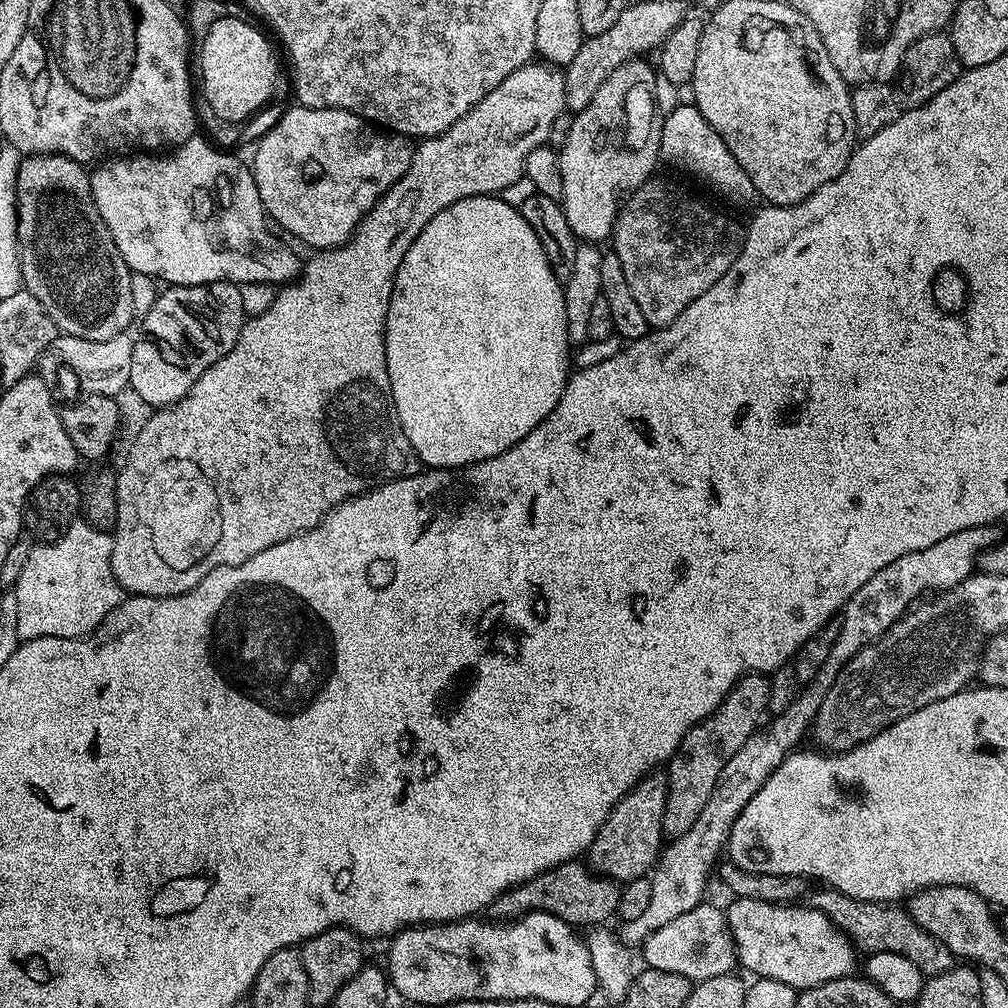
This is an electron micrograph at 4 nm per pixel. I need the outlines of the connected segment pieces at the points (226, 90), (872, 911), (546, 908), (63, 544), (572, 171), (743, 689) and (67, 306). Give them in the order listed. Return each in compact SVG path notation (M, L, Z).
M235 14L223 16L199 45L200 76L204 79L207 107L227 120L244 122L272 96L276 84L276 56L272 44L252 24L239 20Z
M827 886L819 889L810 900L811 907L816 908L822 914L826 914L832 923L852 941L857 949L865 953L889 952L890 954L902 954L918 966L918 970L925 978L937 976L954 966L952 951L939 944L926 929L918 926L914 918L903 907L895 903L875 904L869 900L855 900L846 894L837 892Z
M580 862L559 864L556 868L546 870L506 890L487 908L487 915L496 922L511 922L531 912L549 912L573 926L607 925L608 919L616 916L620 888L617 881L609 880L607 876L597 874L581 864Z
M83 522L72 525L57 540L37 543L31 550L14 587L18 602L18 638L21 642L38 638L91 636L108 615L120 605L122 589L112 569L112 536Z
M627 60L598 86L590 106L572 116L570 134L559 149L562 203L577 241L607 241L622 201L648 183L660 160L660 124L653 100L657 73L646 61Z
M749 672L732 687L730 694L726 694L722 703L704 721L685 734L678 750L666 764L668 797L664 815L665 837L675 838L686 834L686 830L698 822L702 806L706 806L706 802L710 802L710 794L714 794L714 782L718 782L718 774L722 774L726 762L738 754L746 738L750 738L761 727L760 715L768 712L769 702L769 677L759 672Z
M59 154L25 155L21 159L20 169L17 171L16 206L17 254L21 266L23 291L34 294L34 298L38 298L38 302L42 302L42 310L46 310L46 314L50 314L50 318L63 335L74 338L90 338L94 342L102 342L106 338L125 335L129 331L128 323L132 320L132 279L134 279L134 273L126 266L122 254L118 254L118 246L114 246L114 238L110 234L106 222L102 222L102 214L98 214L98 206L94 202L94 194L92 193L92 178L89 169L78 163L77 160L71 160L69 156Z

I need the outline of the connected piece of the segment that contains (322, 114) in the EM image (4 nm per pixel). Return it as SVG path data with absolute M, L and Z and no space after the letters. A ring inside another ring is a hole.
M293 107L282 113L276 125L261 138L256 157L250 160L252 177L256 180L264 211L275 223L277 220L290 235L309 244L312 250L336 248L352 237L364 215L392 189L402 174L406 174L414 144L399 134L377 130L368 120L346 109Z

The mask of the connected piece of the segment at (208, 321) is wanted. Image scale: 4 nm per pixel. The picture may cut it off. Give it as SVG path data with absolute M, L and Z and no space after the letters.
M219 280L213 284L191 284L190 286L182 286L174 284L163 289L165 292L153 302L148 308L148 313L144 316L144 333L133 343L132 353L130 354L130 378L128 379L128 388L136 391L136 396L144 404L149 404L149 409L159 410L168 407L169 404L176 404L190 390L190 386L194 386L194 382L198 382L198 378L202 378L202 374L206 370L210 370L210 366L214 366L214 362L218 362L226 354L230 354L230 350L234 350L234 346L238 342L238 334L244 329L244 307L242 306L242 294L240 288L235 284L227 284Z

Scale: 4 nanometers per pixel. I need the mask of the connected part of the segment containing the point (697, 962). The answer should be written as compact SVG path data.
M701 902L694 906L694 910L674 918L674 922L666 922L666 926L654 930L654 934L650 934L642 945L643 963L662 972L682 974L693 982L729 975L738 961L736 947L732 945L732 936L728 932L728 918L721 909L719 912L708 903Z

